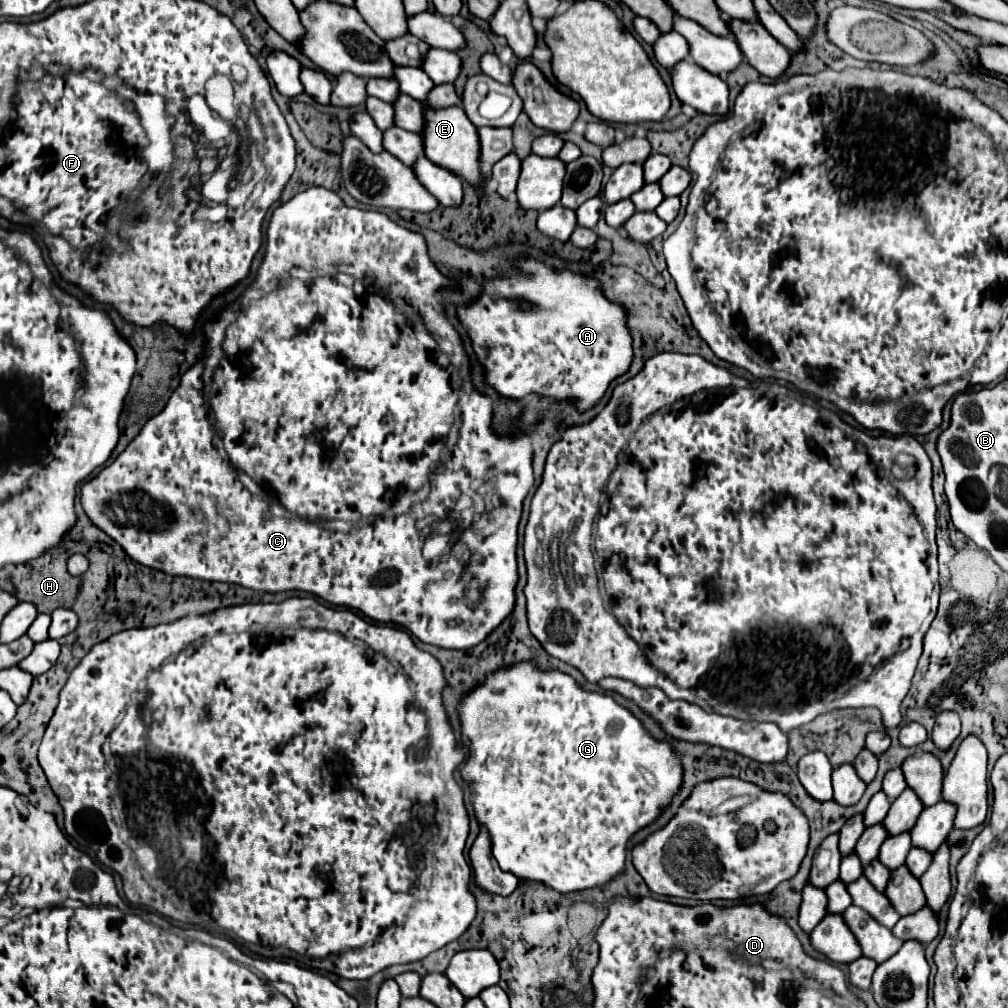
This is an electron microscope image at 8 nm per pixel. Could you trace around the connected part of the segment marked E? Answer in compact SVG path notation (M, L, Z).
M424 104L422 116L424 116L424 130L422 130L424 156L442 168L448 168L464 182L480 190L482 174L480 174L480 160L478 160L478 132L476 126L464 114L464 110L458 106L430 108L428 104Z

